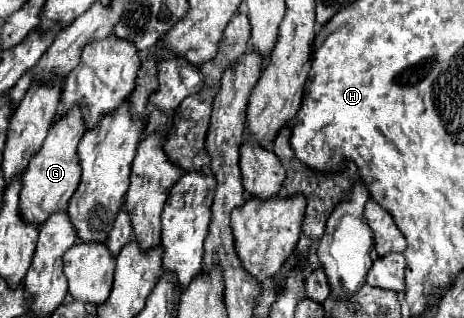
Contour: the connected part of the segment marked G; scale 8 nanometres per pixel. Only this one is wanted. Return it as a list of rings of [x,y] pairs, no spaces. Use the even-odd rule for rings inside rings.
[[[70,109],[62,121],[52,123],[42,149],[30,159],[30,165],[22,175],[20,213],[26,221],[42,225],[52,213],[66,209],[82,175],[82,167],[78,167],[78,141],[84,133],[86,129],[82,129],[82,113],[78,113],[78,109]]]

